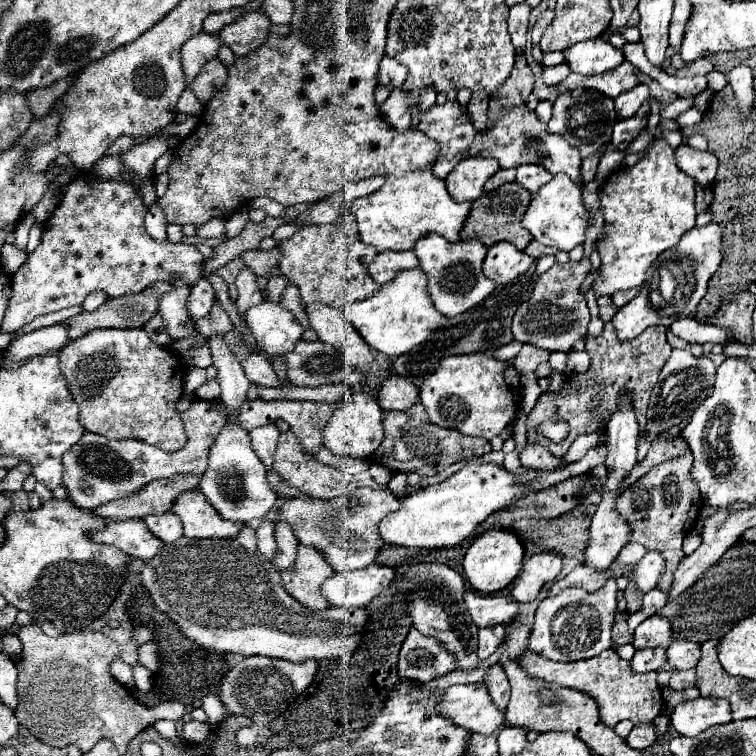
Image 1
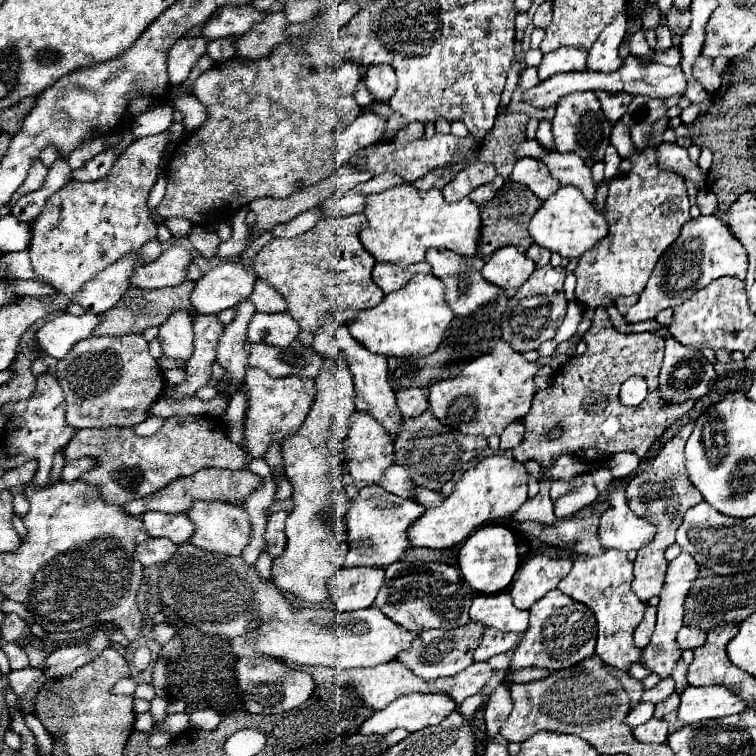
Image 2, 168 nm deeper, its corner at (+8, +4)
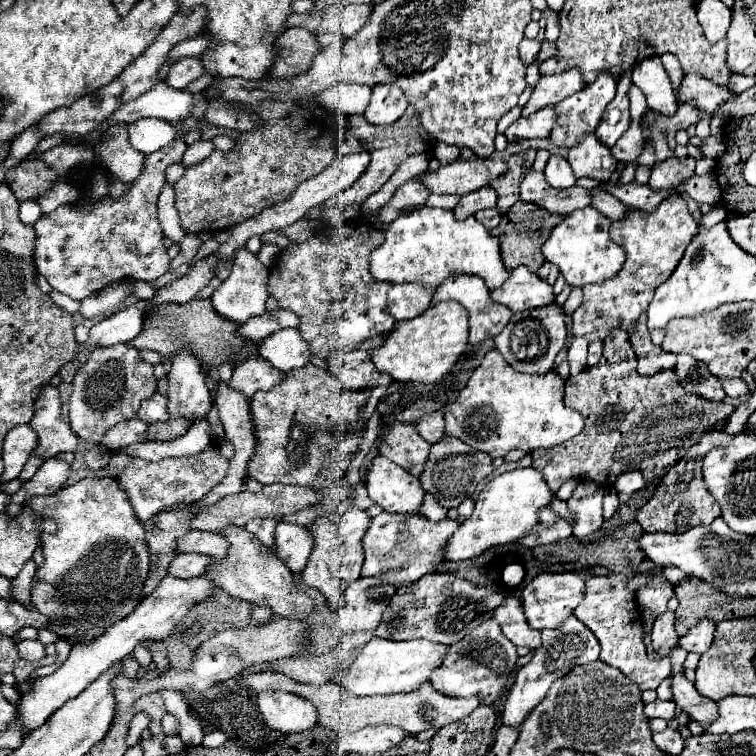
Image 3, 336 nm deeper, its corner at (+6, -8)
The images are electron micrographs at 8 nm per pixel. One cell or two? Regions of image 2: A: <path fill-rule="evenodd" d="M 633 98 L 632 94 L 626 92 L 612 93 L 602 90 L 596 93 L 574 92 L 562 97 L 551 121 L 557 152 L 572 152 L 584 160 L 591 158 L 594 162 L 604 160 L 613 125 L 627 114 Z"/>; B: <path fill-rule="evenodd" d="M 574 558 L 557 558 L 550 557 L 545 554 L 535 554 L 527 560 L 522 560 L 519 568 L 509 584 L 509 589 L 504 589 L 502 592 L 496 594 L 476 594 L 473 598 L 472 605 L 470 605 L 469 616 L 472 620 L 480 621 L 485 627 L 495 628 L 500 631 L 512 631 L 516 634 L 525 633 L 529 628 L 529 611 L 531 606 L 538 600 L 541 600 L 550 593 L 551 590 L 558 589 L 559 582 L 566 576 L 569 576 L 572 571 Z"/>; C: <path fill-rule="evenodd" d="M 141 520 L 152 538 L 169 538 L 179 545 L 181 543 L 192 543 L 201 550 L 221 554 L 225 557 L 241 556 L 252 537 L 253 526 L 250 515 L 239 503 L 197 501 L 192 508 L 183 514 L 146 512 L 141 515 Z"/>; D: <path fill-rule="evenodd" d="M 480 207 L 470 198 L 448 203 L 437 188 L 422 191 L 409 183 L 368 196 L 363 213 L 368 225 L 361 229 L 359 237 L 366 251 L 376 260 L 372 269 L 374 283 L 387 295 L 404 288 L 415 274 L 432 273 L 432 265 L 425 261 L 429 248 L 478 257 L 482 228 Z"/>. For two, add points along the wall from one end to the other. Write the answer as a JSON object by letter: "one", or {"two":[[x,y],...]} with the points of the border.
{"A":{"two":[[595,93],[594,95],[599,101],[605,117],[612,125]]},"B":{"two":[[509,589],[512,602],[519,609],[528,611]]},"C":{"two":[[184,513],[194,526],[189,539],[190,542]]},"D":{"two":[[424,261],[412,263],[408,266],[389,262],[376,263]]}}

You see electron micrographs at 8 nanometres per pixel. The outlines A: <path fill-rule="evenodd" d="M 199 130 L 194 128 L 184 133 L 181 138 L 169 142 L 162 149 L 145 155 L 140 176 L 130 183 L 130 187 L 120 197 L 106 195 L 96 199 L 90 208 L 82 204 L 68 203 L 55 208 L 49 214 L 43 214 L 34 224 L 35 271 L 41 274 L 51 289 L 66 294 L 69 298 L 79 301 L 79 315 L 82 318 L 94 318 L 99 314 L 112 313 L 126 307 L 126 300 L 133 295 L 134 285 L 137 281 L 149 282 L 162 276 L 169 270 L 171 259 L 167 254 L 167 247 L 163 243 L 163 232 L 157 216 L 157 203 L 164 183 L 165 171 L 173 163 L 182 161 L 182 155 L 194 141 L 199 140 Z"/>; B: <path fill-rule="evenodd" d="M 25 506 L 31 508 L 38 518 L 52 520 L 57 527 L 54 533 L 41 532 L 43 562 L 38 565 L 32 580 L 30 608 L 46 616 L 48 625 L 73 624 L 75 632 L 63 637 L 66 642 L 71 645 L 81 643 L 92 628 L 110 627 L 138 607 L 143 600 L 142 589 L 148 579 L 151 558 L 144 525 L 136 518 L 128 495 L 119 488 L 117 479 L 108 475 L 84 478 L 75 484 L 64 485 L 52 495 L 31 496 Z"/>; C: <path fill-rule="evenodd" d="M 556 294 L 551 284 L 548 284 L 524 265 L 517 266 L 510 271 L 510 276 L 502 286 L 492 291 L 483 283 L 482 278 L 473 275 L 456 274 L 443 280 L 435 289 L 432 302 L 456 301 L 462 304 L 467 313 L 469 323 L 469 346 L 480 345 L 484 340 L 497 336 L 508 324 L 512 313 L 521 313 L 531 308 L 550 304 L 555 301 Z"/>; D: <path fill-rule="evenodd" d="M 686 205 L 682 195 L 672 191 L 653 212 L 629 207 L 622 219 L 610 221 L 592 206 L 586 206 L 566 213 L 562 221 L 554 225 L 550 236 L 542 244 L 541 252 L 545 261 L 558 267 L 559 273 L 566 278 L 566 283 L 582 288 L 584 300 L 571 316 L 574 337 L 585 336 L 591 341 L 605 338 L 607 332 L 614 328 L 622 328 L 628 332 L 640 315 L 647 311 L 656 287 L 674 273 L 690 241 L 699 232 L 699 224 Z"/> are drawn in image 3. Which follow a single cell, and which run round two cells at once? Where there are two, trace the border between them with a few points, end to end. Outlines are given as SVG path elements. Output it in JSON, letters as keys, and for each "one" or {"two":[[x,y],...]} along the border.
{"A":{"two":[[137,280],[131,276],[117,279],[93,291],[79,301]]},"B":"one","C":{"two":[[490,291],[489,295],[492,299],[506,305],[513,312]]},"D":{"two":[[612,221],[608,235],[621,248],[625,260],[611,277],[586,283],[581,287]]}}

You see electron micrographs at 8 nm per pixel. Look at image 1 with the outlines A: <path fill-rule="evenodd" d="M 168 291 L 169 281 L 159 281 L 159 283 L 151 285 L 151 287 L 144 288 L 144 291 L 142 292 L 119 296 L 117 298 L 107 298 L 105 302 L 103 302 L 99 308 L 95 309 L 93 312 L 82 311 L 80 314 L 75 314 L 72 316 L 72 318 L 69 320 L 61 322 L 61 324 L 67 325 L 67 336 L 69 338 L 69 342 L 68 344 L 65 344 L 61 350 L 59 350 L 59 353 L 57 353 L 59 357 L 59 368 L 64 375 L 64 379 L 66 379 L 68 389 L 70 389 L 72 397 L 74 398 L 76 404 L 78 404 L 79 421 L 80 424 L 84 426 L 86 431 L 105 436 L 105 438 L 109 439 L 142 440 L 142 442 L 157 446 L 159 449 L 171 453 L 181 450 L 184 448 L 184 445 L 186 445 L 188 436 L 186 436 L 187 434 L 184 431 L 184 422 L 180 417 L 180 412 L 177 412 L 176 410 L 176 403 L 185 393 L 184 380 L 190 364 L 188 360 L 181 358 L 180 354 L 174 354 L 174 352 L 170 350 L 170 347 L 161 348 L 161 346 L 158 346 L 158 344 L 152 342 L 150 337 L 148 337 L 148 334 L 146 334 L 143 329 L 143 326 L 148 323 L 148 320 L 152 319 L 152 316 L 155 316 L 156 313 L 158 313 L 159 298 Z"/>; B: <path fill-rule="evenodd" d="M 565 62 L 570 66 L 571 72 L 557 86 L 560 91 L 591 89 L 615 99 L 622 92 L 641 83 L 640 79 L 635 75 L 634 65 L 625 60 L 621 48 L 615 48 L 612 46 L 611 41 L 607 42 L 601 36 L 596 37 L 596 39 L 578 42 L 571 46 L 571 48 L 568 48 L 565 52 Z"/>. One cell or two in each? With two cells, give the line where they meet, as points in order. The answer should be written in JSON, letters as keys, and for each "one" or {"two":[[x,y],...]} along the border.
{"A":{"two":[[142,328],[97,327],[69,341]]},"B":{"two":[[624,61],[615,68],[603,73],[585,75],[571,71]]}}

